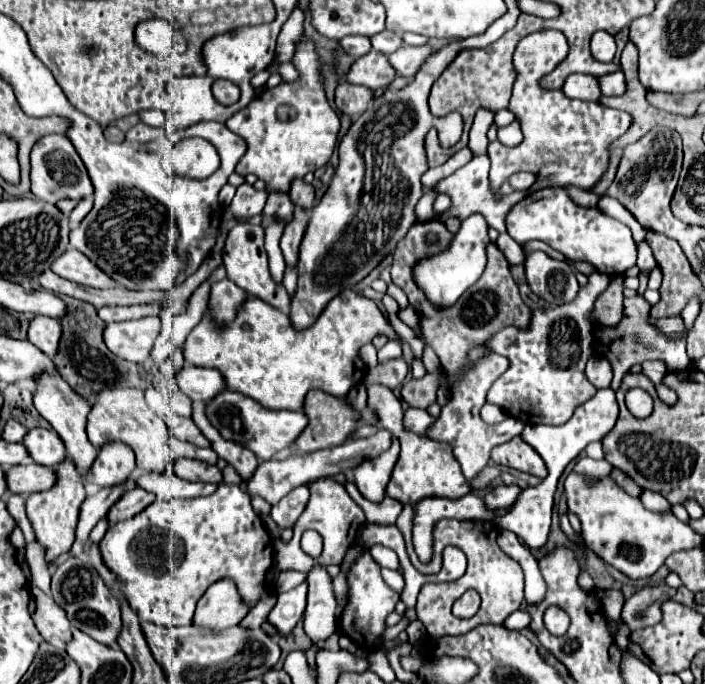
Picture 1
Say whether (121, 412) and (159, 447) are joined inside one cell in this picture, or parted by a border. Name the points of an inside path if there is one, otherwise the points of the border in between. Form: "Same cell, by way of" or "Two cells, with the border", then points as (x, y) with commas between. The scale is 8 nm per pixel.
Same cell, by way of (133, 410)

